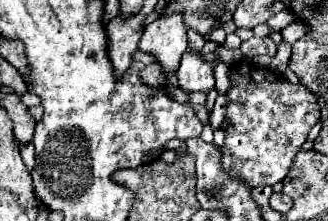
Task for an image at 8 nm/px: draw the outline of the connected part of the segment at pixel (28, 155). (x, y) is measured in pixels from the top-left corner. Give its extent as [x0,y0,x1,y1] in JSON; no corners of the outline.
[17,142,35,170]

